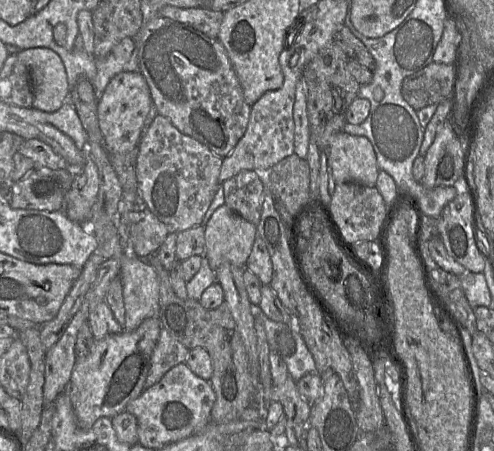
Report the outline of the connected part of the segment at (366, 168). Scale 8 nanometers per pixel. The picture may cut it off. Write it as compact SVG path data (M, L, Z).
M338 132L330 137L329 144L323 152L327 155L327 162L336 184L357 183L375 187L379 169L373 147L366 137Z

